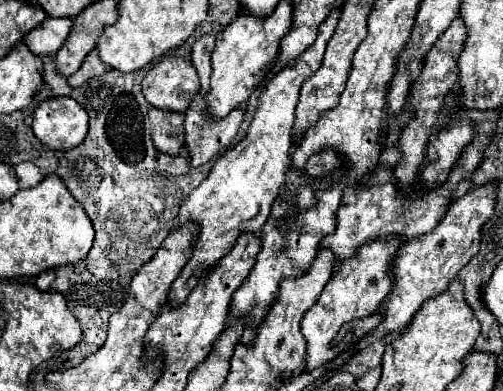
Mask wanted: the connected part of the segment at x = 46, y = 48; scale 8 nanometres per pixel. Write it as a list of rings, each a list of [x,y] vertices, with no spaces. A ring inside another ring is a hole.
[[[47,16],[43,20],[43,24],[39,24],[37,28],[33,28],[31,32],[27,32],[23,36],[23,42],[37,56],[51,56],[55,50],[59,50],[63,46],[63,40],[71,32],[71,26],[73,26],[73,22],[69,18],[59,20],[59,18]]]

